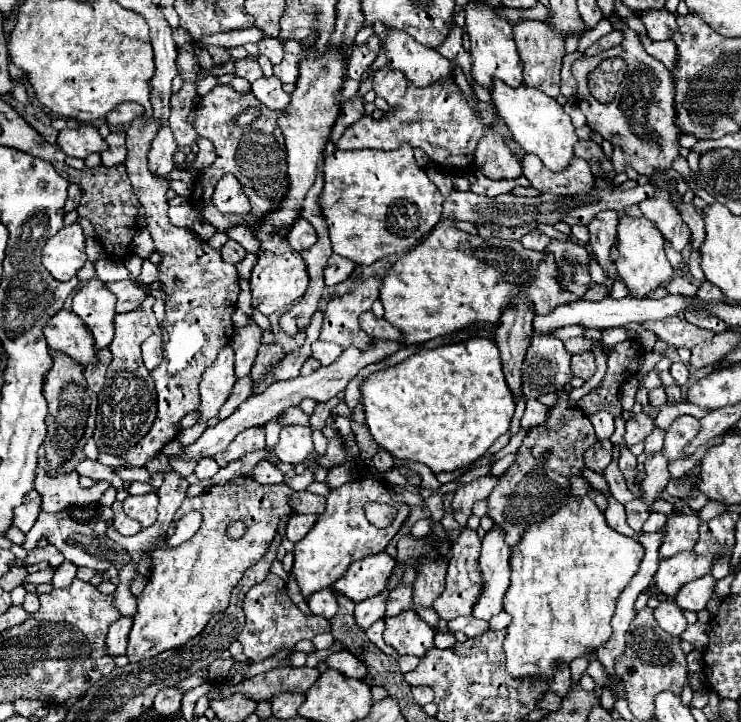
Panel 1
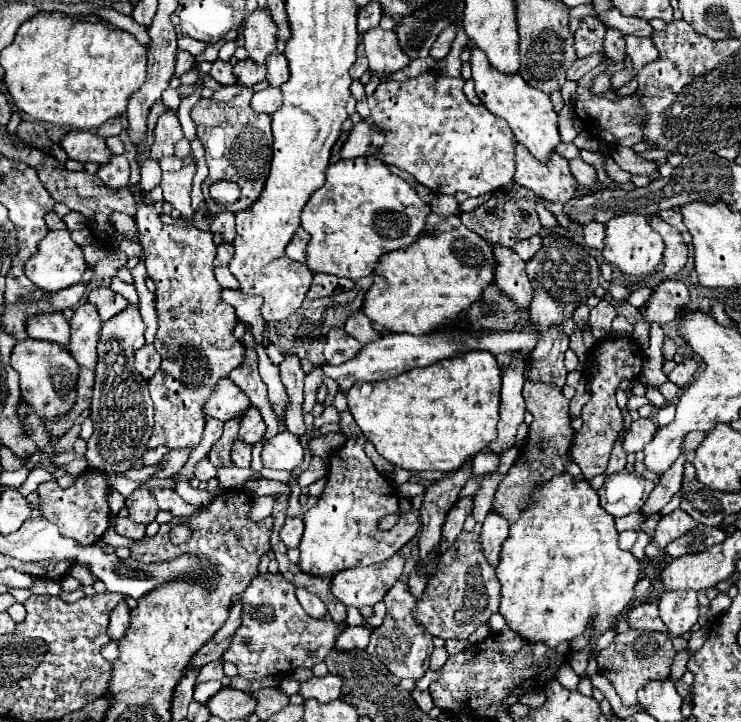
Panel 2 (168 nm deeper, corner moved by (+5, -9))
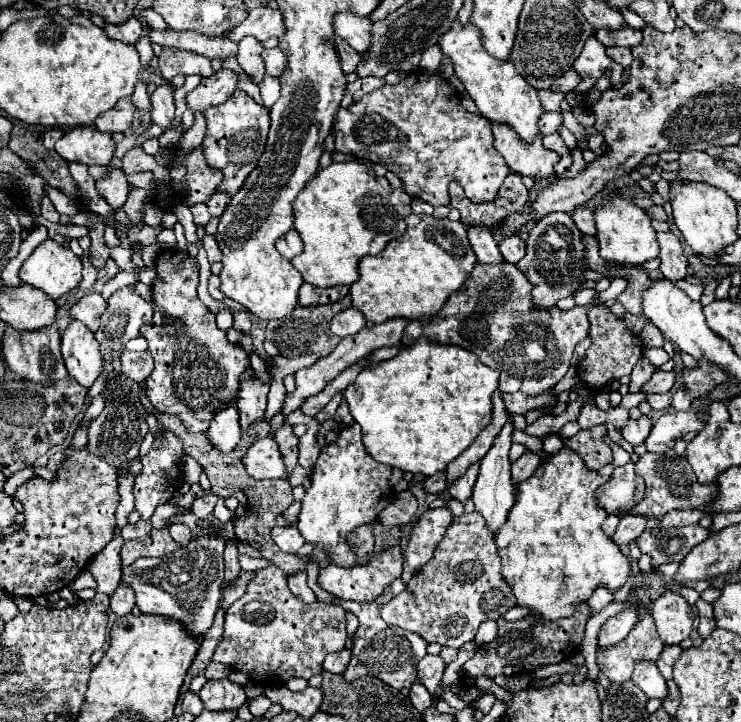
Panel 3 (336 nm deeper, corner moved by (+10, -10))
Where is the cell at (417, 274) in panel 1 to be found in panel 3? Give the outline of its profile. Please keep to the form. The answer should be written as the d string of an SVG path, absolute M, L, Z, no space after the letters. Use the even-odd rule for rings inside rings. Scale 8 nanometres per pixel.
M412 214L408 216L406 222L408 222L406 232L400 238L388 242L388 246L380 254L366 256L358 264L360 278L350 286L348 294L350 294L352 306L358 308L368 322L386 322L396 316L428 322L432 314L436 314L442 308L448 296L462 288L464 280L470 278L470 272L476 264L476 256L466 236L466 226L462 222L452 222L448 218L436 220L426 214Z

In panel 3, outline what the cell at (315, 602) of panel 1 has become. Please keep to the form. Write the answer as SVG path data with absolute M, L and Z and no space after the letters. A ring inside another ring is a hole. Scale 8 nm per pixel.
M296 572L296 576L288 578L288 588L290 588L300 600L304 600L306 604L316 602L316 594L314 594L314 592L308 588L308 584L306 584L306 572Z

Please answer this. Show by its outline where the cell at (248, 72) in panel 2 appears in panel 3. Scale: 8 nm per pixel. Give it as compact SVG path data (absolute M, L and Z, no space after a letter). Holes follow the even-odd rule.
M218 70L208 78L202 78L198 88L186 94L186 106L190 110L206 110L210 106L226 102L236 90L238 76L230 70Z

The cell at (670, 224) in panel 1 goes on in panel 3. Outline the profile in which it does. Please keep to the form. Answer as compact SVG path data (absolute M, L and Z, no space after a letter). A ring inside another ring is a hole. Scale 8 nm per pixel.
M658 232L658 244L660 244L660 272L670 280L670 282L678 282L686 278L686 268L688 268L688 260L684 256L684 248L680 244L680 240L672 234L672 232Z

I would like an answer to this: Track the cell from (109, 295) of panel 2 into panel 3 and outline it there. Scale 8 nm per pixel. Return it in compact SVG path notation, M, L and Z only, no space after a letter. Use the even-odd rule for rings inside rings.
M88 294L70 308L70 316L80 320L92 332L100 328L100 316L104 312L106 312L106 300L100 294Z

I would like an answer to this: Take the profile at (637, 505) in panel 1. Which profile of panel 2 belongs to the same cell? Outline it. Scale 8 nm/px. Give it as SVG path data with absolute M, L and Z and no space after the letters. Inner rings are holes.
M637 511L637 513L625 515L625 517L621 517L621 519L615 519L615 523L617 523L617 531L625 531L625 529L639 531L641 525L645 523L645 517L641 515L641 511Z

